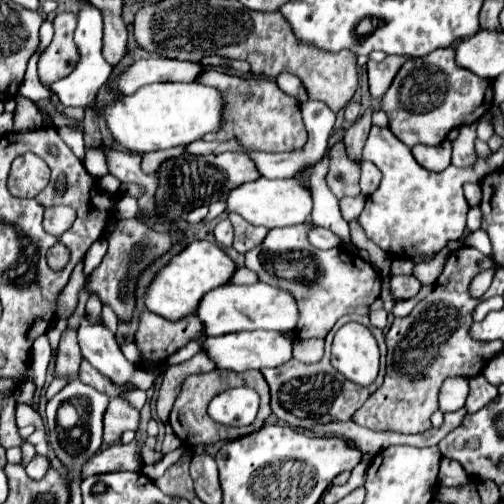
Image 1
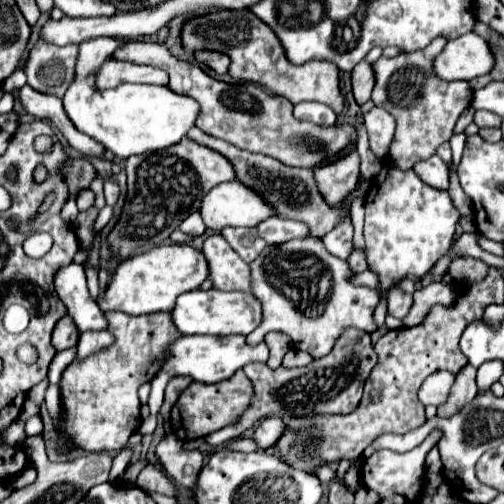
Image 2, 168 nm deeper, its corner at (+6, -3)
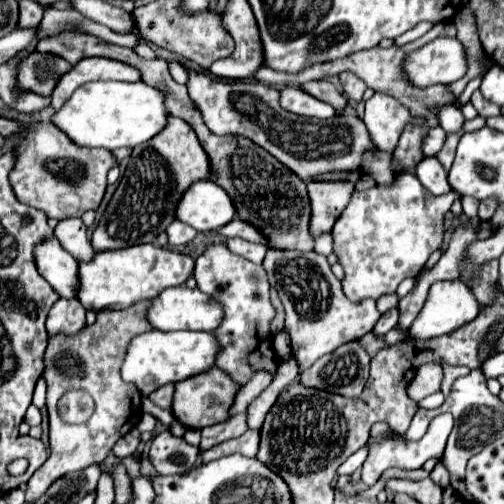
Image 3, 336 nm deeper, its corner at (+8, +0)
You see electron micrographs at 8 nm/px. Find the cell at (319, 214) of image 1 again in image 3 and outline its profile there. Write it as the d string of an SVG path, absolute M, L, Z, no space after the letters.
M322 233L322 235L316 239L314 251L324 253L324 255L330 255L330 253L332 253L332 233Z

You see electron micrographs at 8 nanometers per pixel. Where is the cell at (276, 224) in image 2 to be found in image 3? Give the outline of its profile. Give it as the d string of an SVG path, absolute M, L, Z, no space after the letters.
M234 219L228 225L224 225L224 229L218 229L218 233L222 233L224 237L240 237L252 243L262 243L268 245L268 237L264 237L264 233L260 229L256 229L254 225L250 225L248 221L242 219Z

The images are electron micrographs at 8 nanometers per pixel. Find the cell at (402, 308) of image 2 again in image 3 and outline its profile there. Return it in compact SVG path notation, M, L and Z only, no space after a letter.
M398 307L386 311L386 313L378 319L378 323L376 323L376 327L374 327L374 333L376 333L376 335L386 335L386 333L398 323L398 317L400 317Z

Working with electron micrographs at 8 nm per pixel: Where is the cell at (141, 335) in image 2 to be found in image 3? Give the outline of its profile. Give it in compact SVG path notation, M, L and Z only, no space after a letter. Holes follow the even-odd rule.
M140 301L122 311L104 309L96 313L96 323L82 329L76 337L50 337L44 355L44 379L48 383L46 407L50 417L50 457L30 477L26 501L34 501L36 497L40 497L40 493L44 493L44 489L48 489L48 483L56 481L56 477L62 477L70 471L80 471L92 463L102 463L110 453L112 445L126 433L130 433L140 421L142 395L136 385L126 383L120 377L120 367L124 363L126 349L132 337L154 329L146 317L148 307L150 301ZM70 389L84 389L94 397L94 415L84 425L70 425L58 415L56 403Z

